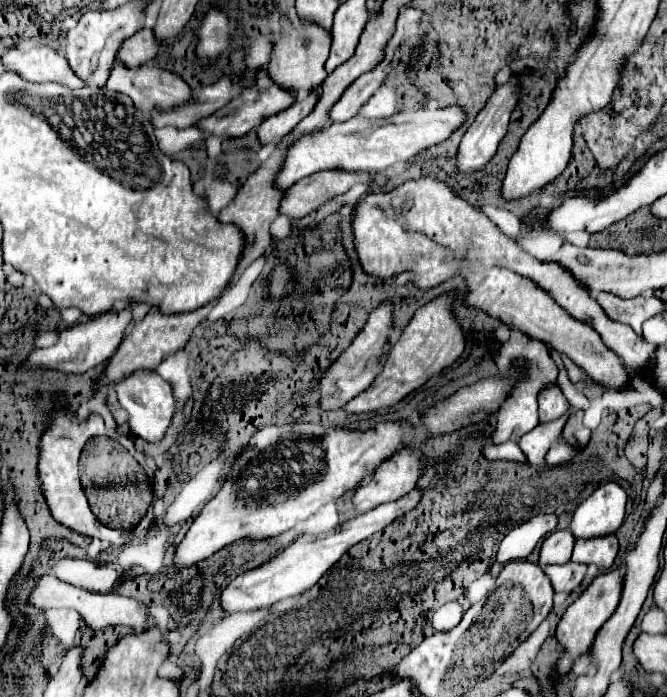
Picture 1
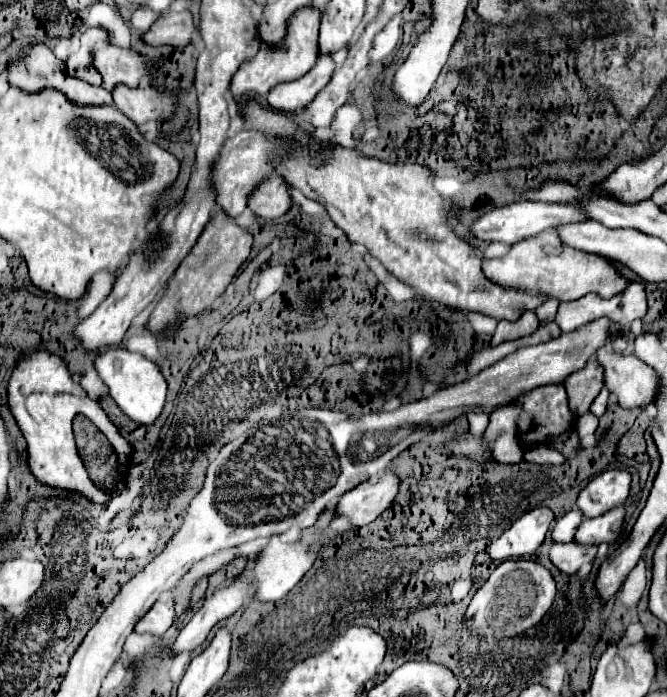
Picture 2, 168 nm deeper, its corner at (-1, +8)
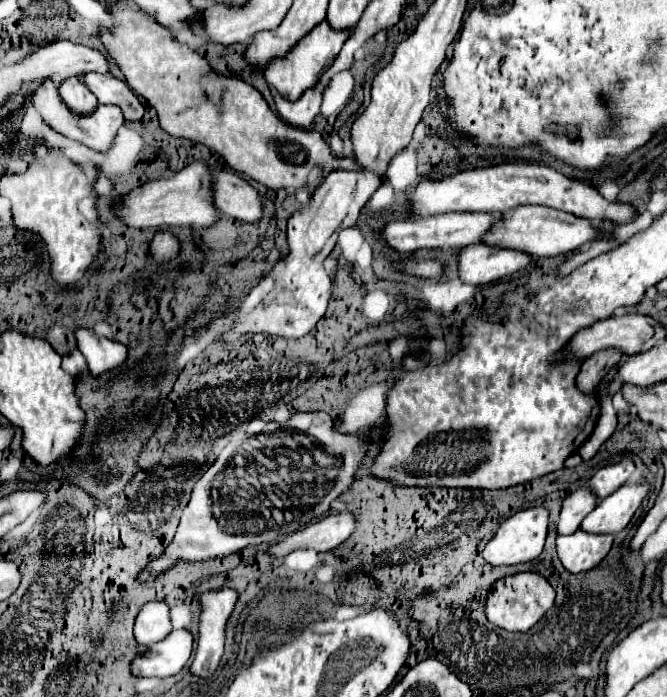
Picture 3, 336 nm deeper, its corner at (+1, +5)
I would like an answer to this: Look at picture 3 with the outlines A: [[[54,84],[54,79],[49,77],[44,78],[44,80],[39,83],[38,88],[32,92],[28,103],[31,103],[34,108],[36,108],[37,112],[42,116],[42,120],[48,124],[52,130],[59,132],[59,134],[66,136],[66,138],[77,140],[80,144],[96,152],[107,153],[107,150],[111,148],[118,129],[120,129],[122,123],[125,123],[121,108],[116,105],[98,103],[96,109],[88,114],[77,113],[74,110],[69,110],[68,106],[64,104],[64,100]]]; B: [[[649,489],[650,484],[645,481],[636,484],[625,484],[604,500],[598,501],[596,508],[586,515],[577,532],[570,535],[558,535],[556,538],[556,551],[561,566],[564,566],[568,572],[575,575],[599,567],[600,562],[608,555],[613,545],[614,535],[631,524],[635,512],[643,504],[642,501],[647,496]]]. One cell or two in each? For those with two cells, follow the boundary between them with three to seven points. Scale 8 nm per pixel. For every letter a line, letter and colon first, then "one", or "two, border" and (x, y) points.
A: one
B: two, border (579, 529), (587, 533), (610, 533), (613, 535)

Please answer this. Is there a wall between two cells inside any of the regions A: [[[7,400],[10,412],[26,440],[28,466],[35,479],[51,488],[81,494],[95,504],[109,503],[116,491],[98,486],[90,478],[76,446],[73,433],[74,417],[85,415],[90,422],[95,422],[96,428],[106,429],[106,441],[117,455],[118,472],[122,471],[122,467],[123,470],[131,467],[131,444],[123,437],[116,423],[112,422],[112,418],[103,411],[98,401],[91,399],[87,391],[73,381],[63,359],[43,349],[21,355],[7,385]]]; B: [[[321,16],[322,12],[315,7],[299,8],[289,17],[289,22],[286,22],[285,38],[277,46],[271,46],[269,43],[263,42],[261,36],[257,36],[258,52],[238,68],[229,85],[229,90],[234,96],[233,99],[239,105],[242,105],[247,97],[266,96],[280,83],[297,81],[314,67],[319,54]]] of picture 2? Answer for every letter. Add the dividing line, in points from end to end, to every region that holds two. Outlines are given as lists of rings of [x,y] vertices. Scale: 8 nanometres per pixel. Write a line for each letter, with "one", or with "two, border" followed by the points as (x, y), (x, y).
A: one
B: one

